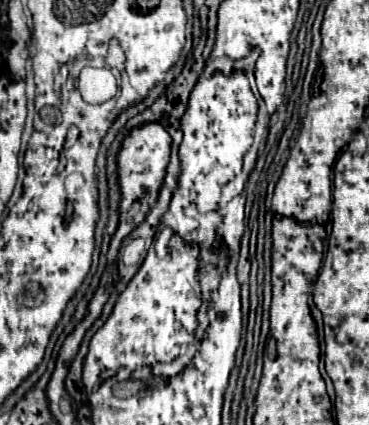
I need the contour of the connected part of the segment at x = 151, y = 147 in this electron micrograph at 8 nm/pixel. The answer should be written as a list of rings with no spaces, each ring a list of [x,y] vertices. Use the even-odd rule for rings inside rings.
[[[143,124],[135,128],[125,140],[119,150],[119,180],[121,180],[121,217],[118,228],[113,235],[107,252],[107,265],[115,263],[116,256],[124,238],[129,235],[129,226],[137,228],[137,220],[143,220],[143,216],[153,208],[157,202],[159,190],[163,186],[163,178],[167,174],[169,158],[171,158],[171,136],[161,124]],[[125,216],[129,216],[129,220]]]

